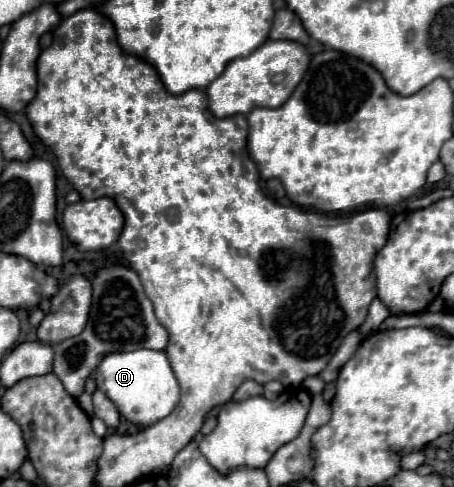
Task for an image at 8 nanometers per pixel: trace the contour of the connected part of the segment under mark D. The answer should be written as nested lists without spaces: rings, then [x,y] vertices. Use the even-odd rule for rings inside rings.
[[[137,349],[127,353],[109,353],[103,357],[95,371],[97,389],[101,389],[119,409],[119,413],[141,427],[153,425],[167,417],[179,401],[179,383],[173,375],[165,351]]]

